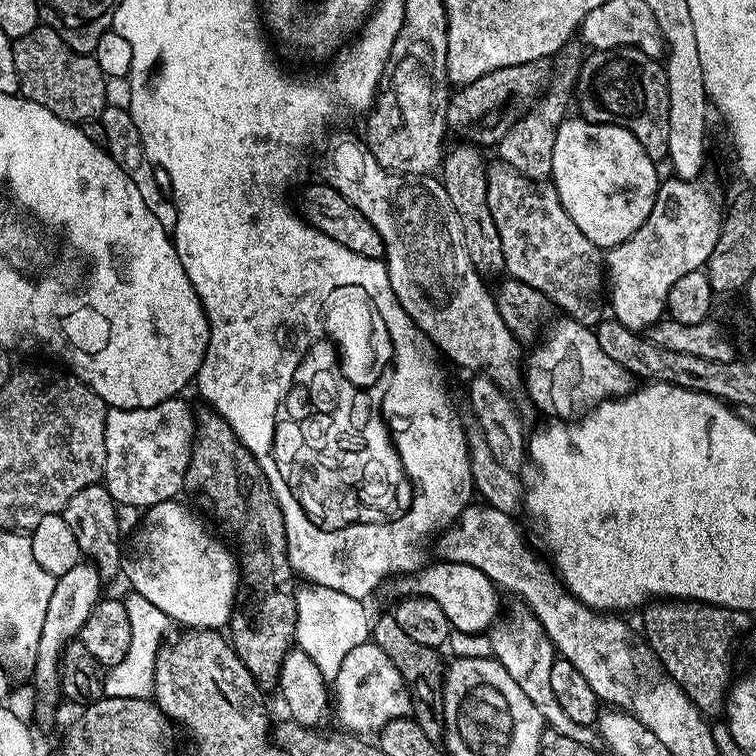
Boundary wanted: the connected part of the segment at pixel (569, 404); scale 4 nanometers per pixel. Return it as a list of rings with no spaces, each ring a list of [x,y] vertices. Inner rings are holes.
[[[571,318],[563,319],[557,319],[543,333],[542,339],[535,345],[537,348],[529,356],[527,353],[522,380],[538,411],[560,422],[576,422],[602,402],[628,395],[633,391],[634,377],[618,366],[614,358],[603,353],[596,333],[589,325],[579,324]]]

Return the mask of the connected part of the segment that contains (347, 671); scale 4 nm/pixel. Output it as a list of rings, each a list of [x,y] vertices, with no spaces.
[[[375,642],[354,646],[354,650],[350,650],[346,658],[342,658],[342,666],[338,666],[334,687],[336,716],[340,719],[340,728],[349,733],[375,733],[384,728],[386,722],[412,712],[412,696],[404,685],[402,674],[398,674],[398,666],[394,666],[390,658],[386,658],[386,653]]]

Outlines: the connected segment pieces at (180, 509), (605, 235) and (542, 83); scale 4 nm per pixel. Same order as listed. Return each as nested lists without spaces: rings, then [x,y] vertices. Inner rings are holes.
[[[179,499],[167,500],[166,502],[158,502],[153,508],[147,509],[143,513],[144,521],[140,524],[140,533],[132,540],[132,549],[127,549],[126,555],[122,560],[122,576],[123,579],[128,579],[128,588],[133,592],[142,594],[142,598],[146,598],[146,602],[154,602],[154,606],[158,606],[158,610],[162,610],[162,614],[166,614],[169,621],[175,622],[176,620],[185,629],[191,630],[194,628],[211,628],[213,630],[220,630],[231,621],[232,613],[238,603],[238,593],[242,588],[242,577],[240,575],[240,565],[237,557],[234,555],[233,549],[207,523],[203,524],[186,505],[180,504]]]
[[[565,118],[557,130],[557,140],[554,142],[553,168],[551,183],[556,185],[558,198],[570,214],[574,226],[590,238],[601,250],[607,250],[626,242],[634,230],[650,218],[650,210],[654,210],[654,198],[658,194],[662,183],[662,176],[656,173],[657,161],[646,154],[642,142],[634,138],[630,130],[613,124],[591,124],[583,118]]]
[[[535,60],[494,70],[463,85],[457,91],[460,93],[448,100],[449,129],[453,133],[456,131],[464,139],[461,141],[471,142],[484,150],[498,145],[510,128],[516,126],[517,121],[536,103],[548,87],[553,73],[548,60]]]

